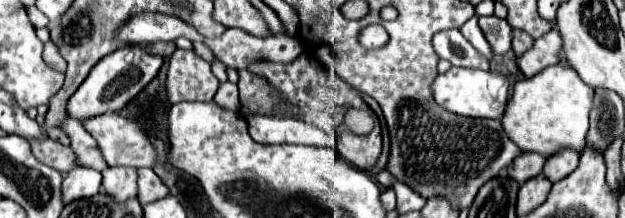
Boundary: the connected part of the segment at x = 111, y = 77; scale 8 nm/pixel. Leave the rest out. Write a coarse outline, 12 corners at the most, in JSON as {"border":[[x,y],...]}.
{"border":[[145,43],[105,55],[67,103],[87,119],[125,107],[163,57]]}

